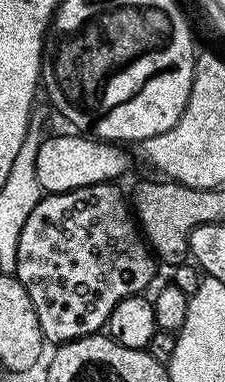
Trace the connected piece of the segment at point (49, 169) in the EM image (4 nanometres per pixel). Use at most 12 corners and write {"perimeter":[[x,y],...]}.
{"perimeter":[[49,135],[38,150],[45,193],[119,181],[123,147]]}

